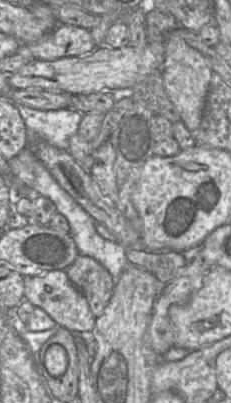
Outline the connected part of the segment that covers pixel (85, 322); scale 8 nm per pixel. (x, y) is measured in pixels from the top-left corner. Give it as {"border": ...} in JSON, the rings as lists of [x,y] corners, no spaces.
{"border":[[[50,271],[24,279],[24,300],[45,311],[57,326],[73,333],[92,332],[96,317],[91,312],[86,297],[71,283],[66,271]]]}

